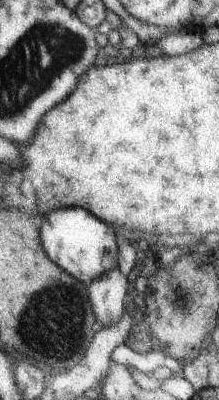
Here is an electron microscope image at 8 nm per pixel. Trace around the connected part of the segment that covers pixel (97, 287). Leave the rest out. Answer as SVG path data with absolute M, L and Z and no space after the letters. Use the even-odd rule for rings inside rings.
M117 268L89 286L97 329L110 328L119 323L126 313L128 292L131 290L127 277Z

